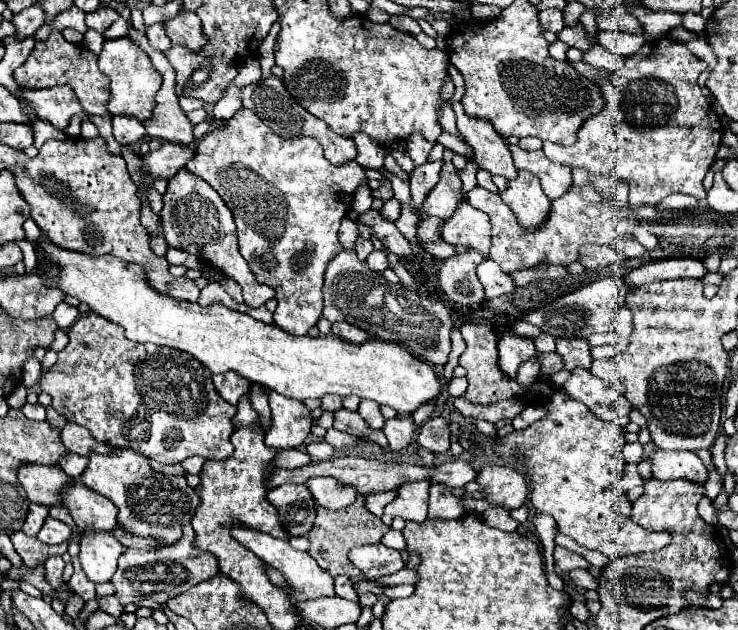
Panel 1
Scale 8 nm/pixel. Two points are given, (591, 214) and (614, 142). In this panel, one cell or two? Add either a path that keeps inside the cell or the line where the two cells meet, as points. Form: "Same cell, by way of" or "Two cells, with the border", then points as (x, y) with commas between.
Two cells, with the border (588, 172), (591, 175), (599, 175), (600, 178), (614, 180), (616, 184), (626, 184), (628, 186), (628, 206), (633, 209)

